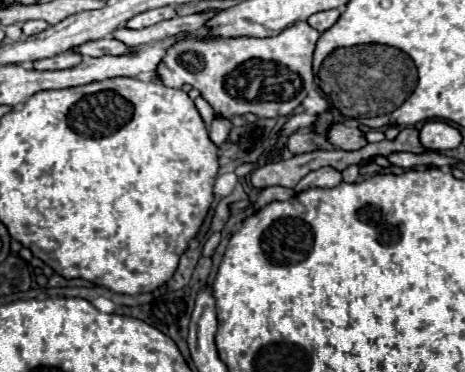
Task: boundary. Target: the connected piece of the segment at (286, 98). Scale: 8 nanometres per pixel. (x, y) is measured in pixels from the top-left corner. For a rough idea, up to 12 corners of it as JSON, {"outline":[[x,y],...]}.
{"outline":[[320,33],[184,39],[152,79],[216,117],[292,115]]}

